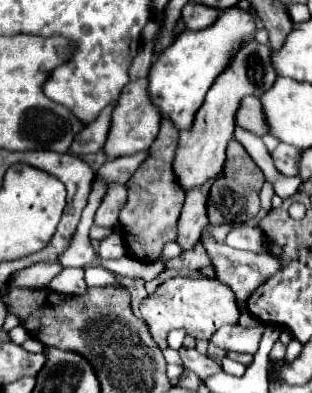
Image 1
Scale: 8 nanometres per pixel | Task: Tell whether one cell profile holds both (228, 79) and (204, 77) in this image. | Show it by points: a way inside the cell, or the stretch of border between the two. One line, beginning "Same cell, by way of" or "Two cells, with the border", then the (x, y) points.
Two cells, with the border (196, 116), (198, 109), (203, 105), (206, 93), (214, 84), (216, 77), (228, 67), (232, 57), (235, 57), (236, 51), (240, 50), (244, 43)

